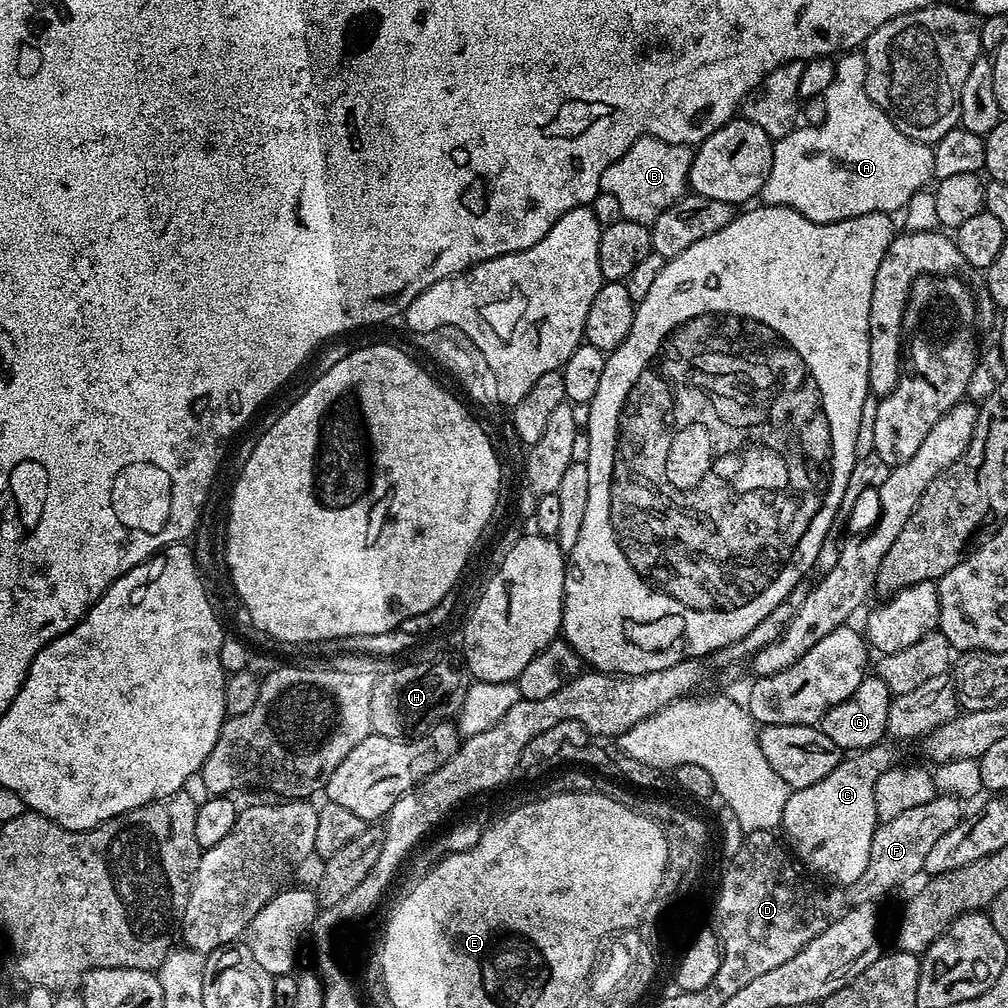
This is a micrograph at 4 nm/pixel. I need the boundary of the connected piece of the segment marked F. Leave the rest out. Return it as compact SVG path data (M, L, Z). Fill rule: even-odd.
M937 795L923 806L913 806L905 810L899 818L890 818L877 823L872 833L870 846L870 862L866 866L866 874L858 878L858 882L850 885L853 901L856 904L872 904L880 900L891 888L899 886L903 880L924 872L926 853L934 847L934 842L946 834L946 830L954 830L954 826L962 818L961 801L955 796Z

